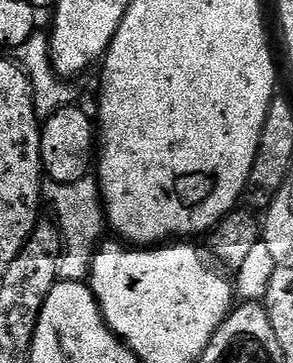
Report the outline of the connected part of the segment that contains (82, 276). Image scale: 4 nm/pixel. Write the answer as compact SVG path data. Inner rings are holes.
M89 174L78 182L69 184L48 182L43 185L42 196L47 203L48 200L52 203L52 208L56 211L54 223L60 229L62 255L59 279L87 281L92 271L92 260L102 244L100 239L104 236L104 228L106 232L106 213L100 195L99 179Z

